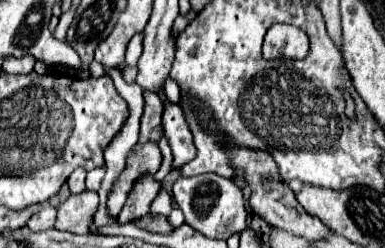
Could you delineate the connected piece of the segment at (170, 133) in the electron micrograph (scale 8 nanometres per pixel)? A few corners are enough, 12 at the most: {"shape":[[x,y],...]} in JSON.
{"shape":[[164,103],[162,127],[172,147],[172,167],[186,165],[194,155],[190,127],[182,107]]}

